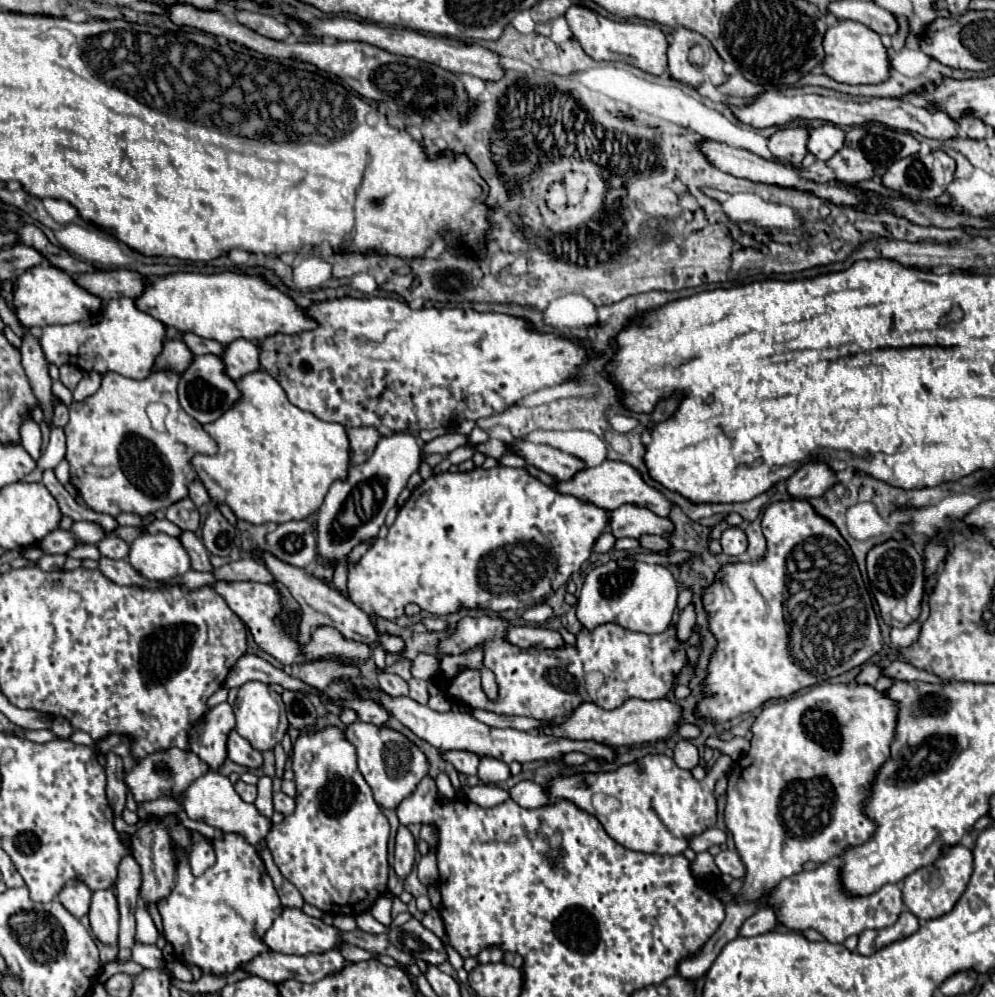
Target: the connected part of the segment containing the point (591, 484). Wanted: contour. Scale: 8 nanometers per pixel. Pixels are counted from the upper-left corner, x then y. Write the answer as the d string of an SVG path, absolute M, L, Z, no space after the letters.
M604 461L598 467L588 467L584 471L580 471L580 475L576 475L576 479L560 481L556 485L556 491L570 493L570 495L584 499L584 501L590 501L596 507L602 507L606 511L614 511L626 503L648 507L650 511L654 511L660 517L670 517L670 511L672 511L672 503L656 487L648 485L638 469L634 469L632 465L622 463L622 461Z

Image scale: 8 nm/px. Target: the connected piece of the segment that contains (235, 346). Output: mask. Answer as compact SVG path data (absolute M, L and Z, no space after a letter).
M236 339L236 343L230 343L222 357L228 367L228 377L238 381L248 373L260 371L260 353L262 347L258 347L254 341Z

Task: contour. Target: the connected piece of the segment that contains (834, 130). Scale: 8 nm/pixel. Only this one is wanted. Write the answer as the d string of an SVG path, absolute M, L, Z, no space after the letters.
M822 125L814 131L810 131L808 137L808 153L812 153L816 159L830 159L844 143L844 131L838 129L836 125Z

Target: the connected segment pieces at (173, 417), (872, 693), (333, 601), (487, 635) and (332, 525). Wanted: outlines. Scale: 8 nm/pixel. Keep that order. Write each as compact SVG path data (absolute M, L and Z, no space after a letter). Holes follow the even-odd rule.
M156 371L144 381L106 373L100 389L92 397L72 403L70 423L64 427L70 483L92 511L112 517L120 513L146 517L188 497L190 483L198 479L192 457L198 453L214 455L218 445L204 427L180 407L178 383L180 373L174 371ZM150 403L164 403L168 407L164 433L156 431L146 415ZM154 447L164 455L168 469L154 469Z
M856 681L834 683L820 693L816 685L804 695L762 707L760 715L752 723L750 751L734 763L738 769L730 771L724 811L726 827L732 833L748 875L742 889L725 906L726 919L720 929L712 935L712 939L708 939L698 955L680 963L680 975L686 979L702 977L722 947L738 937L742 923L766 903L766 897L778 887L782 879L800 873L804 863L828 863L830 859L838 859L848 849L866 843L876 833L876 821L866 815L866 805L870 801L878 769L890 757L898 709L898 703L892 701L886 691L878 691L874 685Z
M264 553L264 561L266 561L266 567L268 571L274 575L274 579L278 579L290 593L292 597L300 603L302 607L302 619L299 627L298 643L304 647L304 643L310 639L310 633L314 631L316 625L330 625L330 627L336 627L346 639L356 639L356 641L362 641L362 643L368 643L368 645L380 645L386 653L392 653L396 657L402 657L404 651L406 651L406 643L400 635L394 635L394 633L380 633L370 617L358 609L348 597L340 595L338 591L334 591L332 587L328 587L326 583L318 581L314 575L310 575L306 569L298 569L298 567L292 567L280 559L276 559L274 555L268 555Z
M464 617L454 633L438 643L438 649L442 655L448 653L462 653L476 643L482 643L486 647L484 655L484 665L494 671L496 683L498 683L498 699L488 699L482 691L482 681L480 681L480 671L468 669L462 671L456 679L452 679L446 687L446 695L454 697L456 701L464 703L466 707L472 709L486 709L492 713L502 713L502 715L526 715L534 719L554 719L554 717L570 717L582 703L596 703L602 709L616 709L628 699L644 699L644 701L654 701L654 699L664 699L676 685L676 677L682 673L682 669L688 665L686 649L688 647L700 647L700 627L694 627L690 637L686 641L680 641L676 635L676 625L672 623L666 631L658 635L646 635L646 633L634 633L618 623L604 623L598 625L596 629L580 629L578 633L578 645L562 645L558 649L523 649L516 645L510 645L504 641L504 621L498 617ZM590 673L602 673L602 681L590 681Z
M392 433L382 437L368 461L350 467L348 491L346 481L336 481L324 497L324 503L318 511L318 553L328 561L336 561L348 555L362 539L376 537L388 509L396 505L400 491L406 487L410 475L418 471L420 463L422 447L414 435Z

